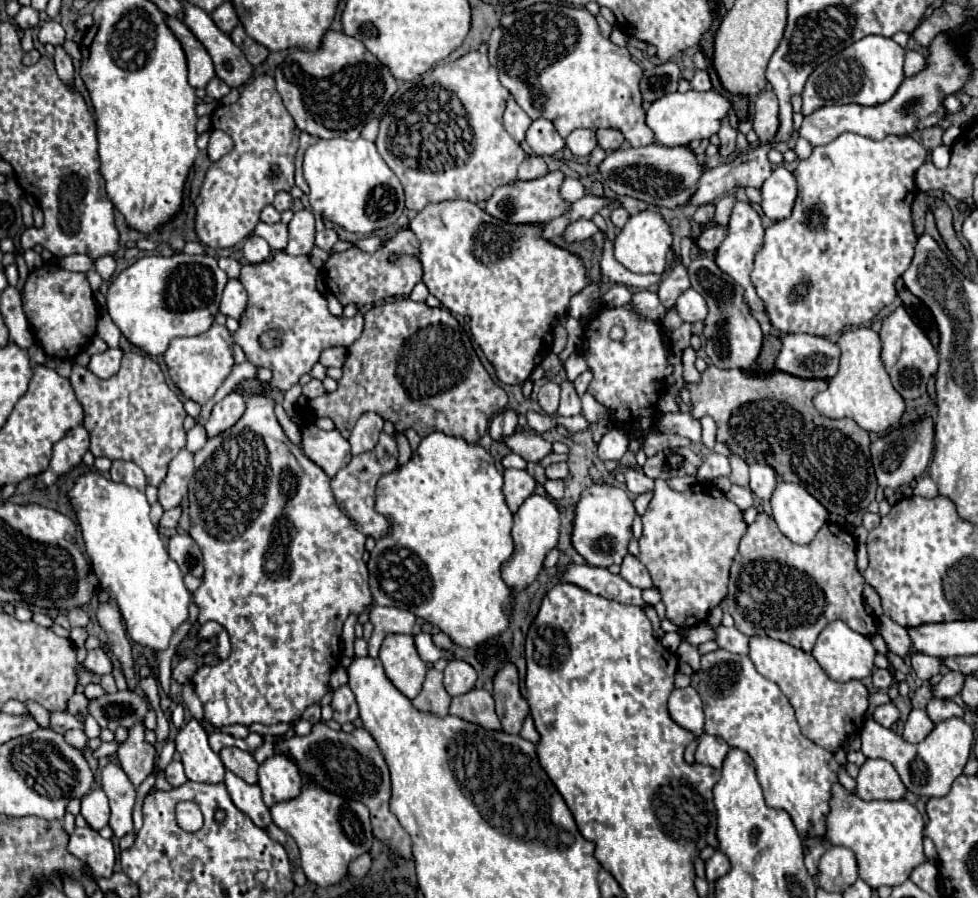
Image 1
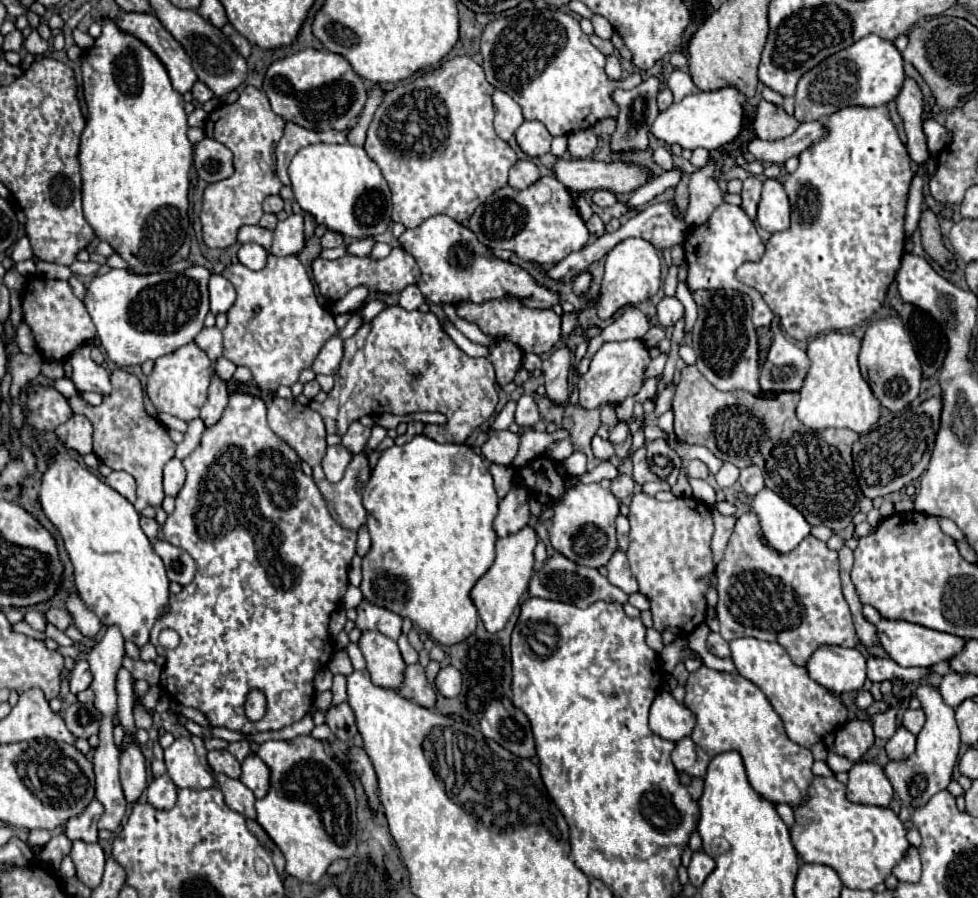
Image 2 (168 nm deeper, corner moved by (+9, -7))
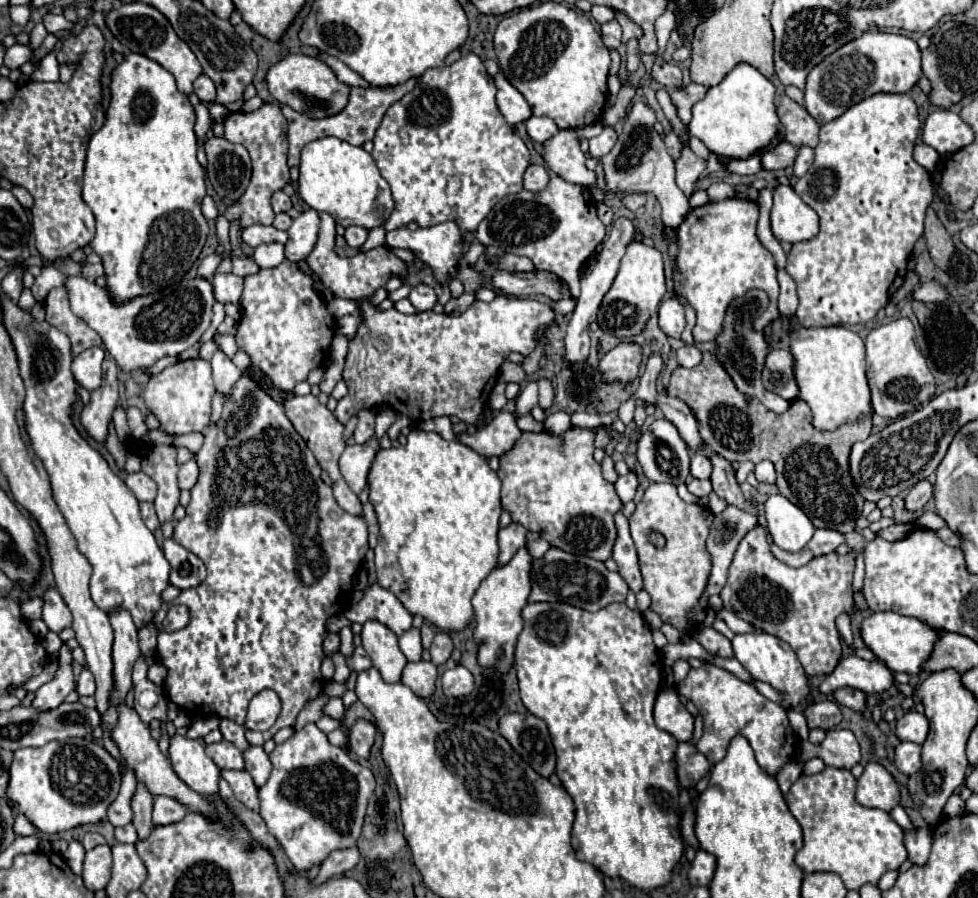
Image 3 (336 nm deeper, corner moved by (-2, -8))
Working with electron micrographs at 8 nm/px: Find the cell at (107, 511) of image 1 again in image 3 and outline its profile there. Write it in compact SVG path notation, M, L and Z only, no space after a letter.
M1 294L1 308L3 308L3 324L13 340L13 346L19 358L21 376L27 386L27 396L23 404L25 416L27 416L25 430L31 438L31 446L35 454L41 458L49 474L53 498L61 514L65 516L65 522L69 530L73 532L81 554L85 554L93 566L91 598L107 614L111 614L115 606L125 606L125 610L129 610L129 614L133 616L137 630L141 630L153 620L155 612L163 604L161 594L169 586L171 566L167 558L163 556L163 550L157 546L155 536L145 526L139 512L139 500L135 498L135 494L125 486L125 482L121 482L119 476L111 472L105 458L97 450L93 450L87 444L87 440L83 440L79 432L75 430L75 426L71 424L71 404L75 402L75 382L71 374L69 338L57 328L49 326L47 322L35 322L29 312L21 312L19 306L13 304L9 298L5 298L3 294Z

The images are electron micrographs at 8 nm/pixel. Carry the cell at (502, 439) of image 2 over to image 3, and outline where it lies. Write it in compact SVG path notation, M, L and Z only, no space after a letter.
M499 412L493 416L491 422L483 424L477 428L475 434L459 434L457 440L467 444L469 448L473 448L477 454L491 458L491 456L501 456L505 452L509 452L517 438L521 438L521 428L517 426L513 414L509 412Z

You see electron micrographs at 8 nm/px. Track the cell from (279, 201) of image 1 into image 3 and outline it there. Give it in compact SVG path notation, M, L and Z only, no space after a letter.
M275 192L271 198L271 206L275 212L287 212L291 208L291 198L285 192Z

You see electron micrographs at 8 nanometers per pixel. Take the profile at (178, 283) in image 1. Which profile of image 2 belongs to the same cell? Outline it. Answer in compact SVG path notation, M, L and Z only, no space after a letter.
M190 267L182 273L164 271L150 277L138 277L126 273L126 269L110 269L106 275L96 275L84 293L84 307L96 325L96 337L104 347L106 355L118 367L142 365L148 359L158 359L160 355L174 353L178 347L188 345L204 327L204 317L208 313L208 279L210 271L206 267Z

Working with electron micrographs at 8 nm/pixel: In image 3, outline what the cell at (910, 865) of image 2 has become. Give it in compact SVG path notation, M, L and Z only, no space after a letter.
M917 828L913 832L905 832L905 848L915 866L925 866L931 852L931 830Z

